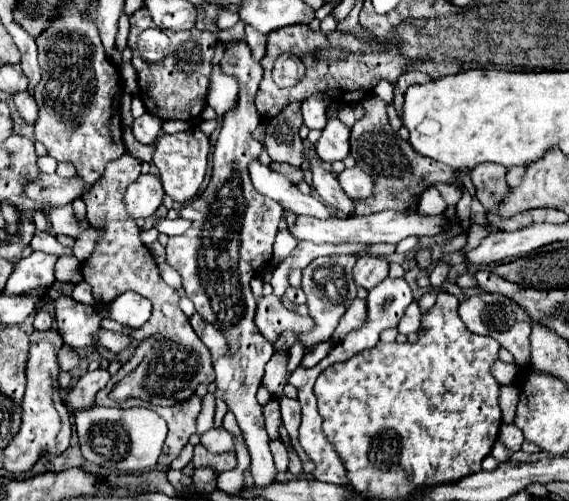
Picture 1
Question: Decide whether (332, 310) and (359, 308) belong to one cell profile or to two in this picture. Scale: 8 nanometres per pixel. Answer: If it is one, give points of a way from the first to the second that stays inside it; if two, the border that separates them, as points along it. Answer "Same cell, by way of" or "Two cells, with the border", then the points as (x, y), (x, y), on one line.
Two cells, with the border (331, 341), (341, 317), (347, 312), (347, 309), (356, 298)

